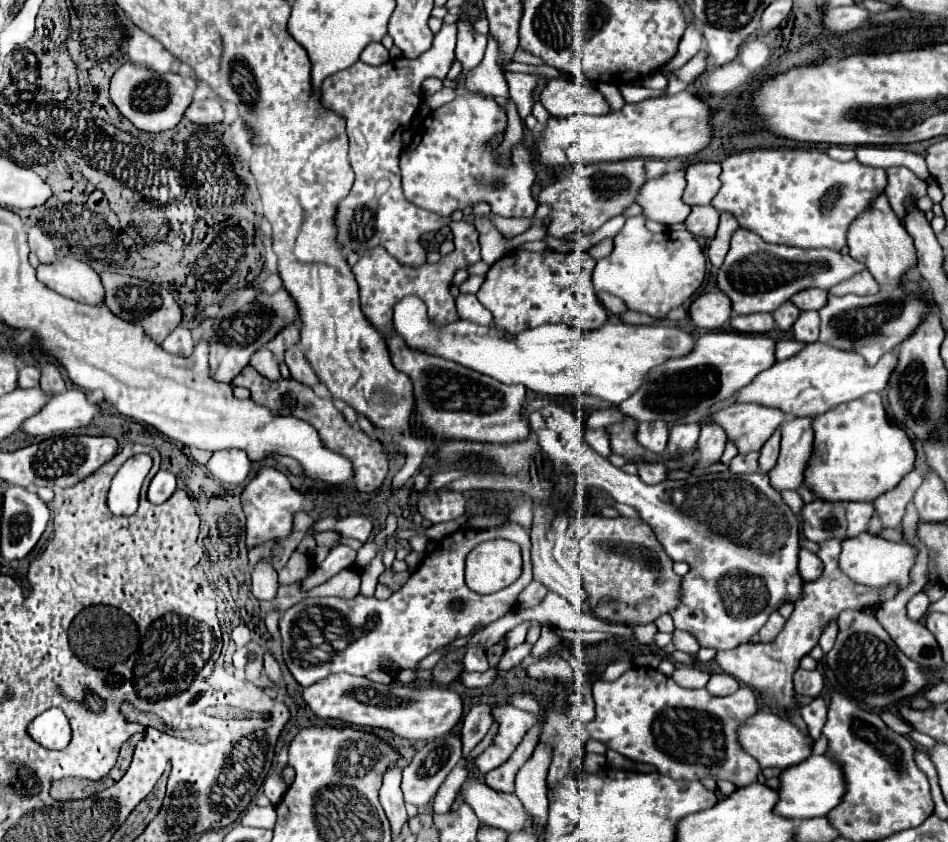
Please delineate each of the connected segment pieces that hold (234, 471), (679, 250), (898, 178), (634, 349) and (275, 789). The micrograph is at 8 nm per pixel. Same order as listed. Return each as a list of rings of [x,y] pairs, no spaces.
[[[222,449],[222,451],[212,453],[206,467],[210,475],[216,477],[218,481],[240,485],[250,471],[250,459],[240,449]]]
[[[644,215],[626,219],[622,231],[614,237],[614,251],[608,257],[598,259],[592,283],[596,291],[608,291],[620,297],[628,309],[660,319],[666,317],[670,309],[682,305],[702,285],[706,257],[692,233],[672,229],[652,233],[644,223]]]
[[[890,167],[886,169],[888,173],[888,187],[886,187],[886,197],[894,209],[894,213],[904,219],[904,199],[908,195],[914,195],[914,197],[924,197],[926,195],[926,181],[918,179],[912,171],[904,169],[904,167]]]
[[[404,297],[396,303],[392,327],[412,351],[444,357],[502,383],[520,383],[536,395],[548,397],[594,395],[612,405],[628,399],[642,385],[646,371],[670,357],[690,353],[694,345],[688,333],[664,325],[604,323],[592,331],[576,331],[568,325],[540,325],[516,335],[508,335],[494,325],[480,327],[468,319],[434,325],[428,319],[424,301],[416,297]]]
[[[283,771],[280,773],[274,773],[267,776],[263,783],[263,792],[272,805],[278,805],[284,791],[286,791],[286,785],[284,785]]]

